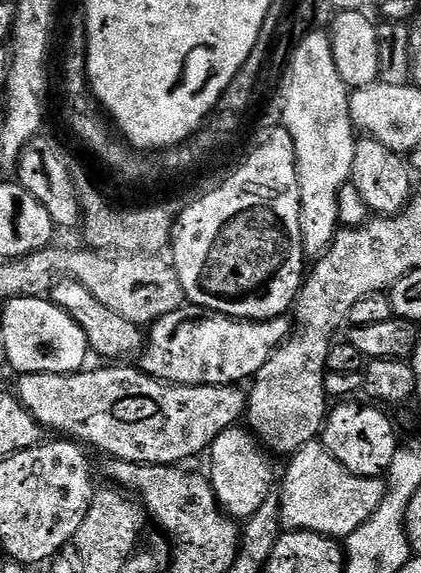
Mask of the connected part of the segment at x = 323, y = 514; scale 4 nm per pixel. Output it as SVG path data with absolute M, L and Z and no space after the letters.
M314 442L303 446L288 457L285 477L280 477L279 499L281 522L286 529L295 532L318 532L320 536L347 538L379 510L383 502L386 481L375 476L356 476L342 466L325 449L325 445Z

